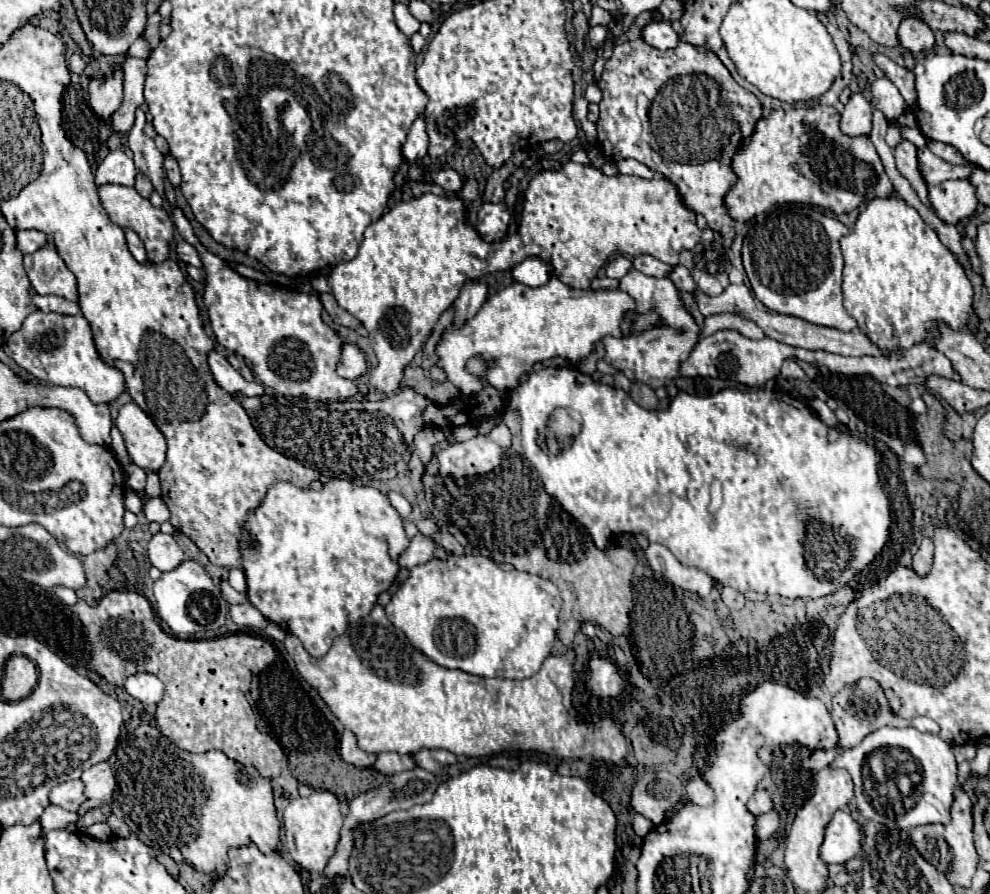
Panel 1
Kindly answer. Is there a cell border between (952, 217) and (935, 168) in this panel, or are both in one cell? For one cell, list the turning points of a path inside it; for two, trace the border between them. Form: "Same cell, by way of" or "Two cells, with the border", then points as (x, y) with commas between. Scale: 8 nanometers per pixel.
Two cells, with the border (928, 186), (934, 186), (937, 184), (941, 184), (941, 182), (946, 182), (954, 179), (969, 179)

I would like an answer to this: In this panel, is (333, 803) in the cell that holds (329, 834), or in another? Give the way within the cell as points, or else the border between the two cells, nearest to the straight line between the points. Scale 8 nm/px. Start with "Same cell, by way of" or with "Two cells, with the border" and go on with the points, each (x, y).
Same cell, by way of (330, 819)

